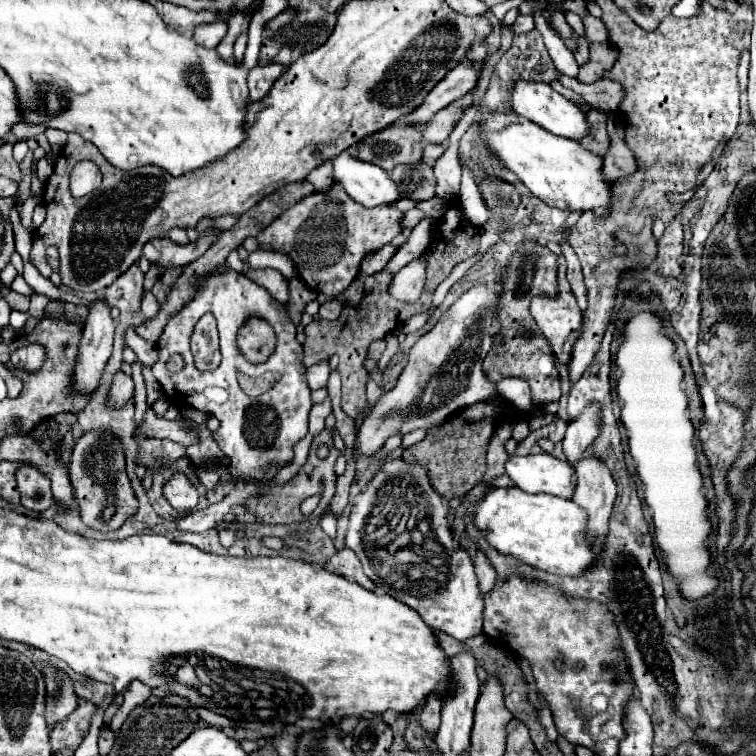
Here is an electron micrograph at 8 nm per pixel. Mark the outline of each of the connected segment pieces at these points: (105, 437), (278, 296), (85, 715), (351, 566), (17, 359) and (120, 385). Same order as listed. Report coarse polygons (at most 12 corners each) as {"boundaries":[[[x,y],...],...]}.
{"boundaries":[[[86,432],[68,478],[80,518],[102,534],[136,514],[124,444]],[[246,270],[282,304],[290,298],[288,280],[278,270]],[[96,704],[78,708],[50,732],[54,752],[78,748]],[[348,548],[328,560],[334,574],[358,582],[366,590],[376,584],[364,576],[362,564]],[[40,344],[18,348],[12,364],[34,372],[42,366],[46,350]],[[118,374],[108,404],[122,408],[134,392],[130,376]]]}

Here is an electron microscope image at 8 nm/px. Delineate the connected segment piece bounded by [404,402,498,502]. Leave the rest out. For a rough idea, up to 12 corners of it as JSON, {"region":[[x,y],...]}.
{"region":[[480,402],[432,428],[404,458],[428,468],[444,500],[486,470],[498,422]]}

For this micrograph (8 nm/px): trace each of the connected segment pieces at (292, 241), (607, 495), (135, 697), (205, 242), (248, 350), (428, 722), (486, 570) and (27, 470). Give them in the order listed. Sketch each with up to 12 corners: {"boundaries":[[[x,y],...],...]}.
{"boundaries":[[[334,182],[256,240],[310,290],[336,296],[404,212],[364,208]],[[598,456],[576,464],[574,502],[590,516],[596,548],[608,534],[618,488]],[[140,680],[124,692],[124,702],[112,718],[118,732],[126,716],[150,696],[150,688]],[[210,232],[196,244],[174,244],[154,238],[144,246],[144,258],[166,270],[184,268],[216,242]],[[248,318],[236,346],[250,364],[262,364],[276,348],[276,332]],[[430,696],[420,726],[426,734],[438,732],[442,702]],[[476,550],[474,566],[484,594],[492,590],[498,576],[484,552]],[[34,466],[16,472],[20,504],[34,512],[52,506],[50,480]]]}

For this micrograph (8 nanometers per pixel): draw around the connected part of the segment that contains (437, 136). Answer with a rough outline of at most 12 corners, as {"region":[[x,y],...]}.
{"region":[[472,94],[442,108],[422,130],[426,142],[442,144],[462,112],[474,106]]}

